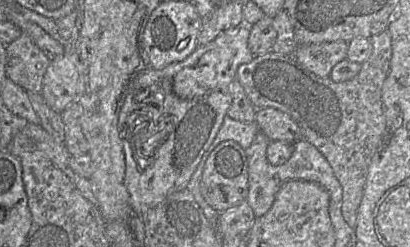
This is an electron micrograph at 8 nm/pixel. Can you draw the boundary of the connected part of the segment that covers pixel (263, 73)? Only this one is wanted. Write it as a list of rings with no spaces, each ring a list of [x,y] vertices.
[[[387,29],[369,39],[372,44],[370,57],[361,64],[358,74],[347,81],[335,82],[329,77],[319,77],[298,63],[293,54],[278,54],[273,51],[241,64],[236,74],[236,80],[256,109],[275,108],[289,115],[298,124],[301,137],[325,157],[342,188],[342,216],[354,230],[368,172],[385,133],[382,89],[392,57],[391,35]]]

